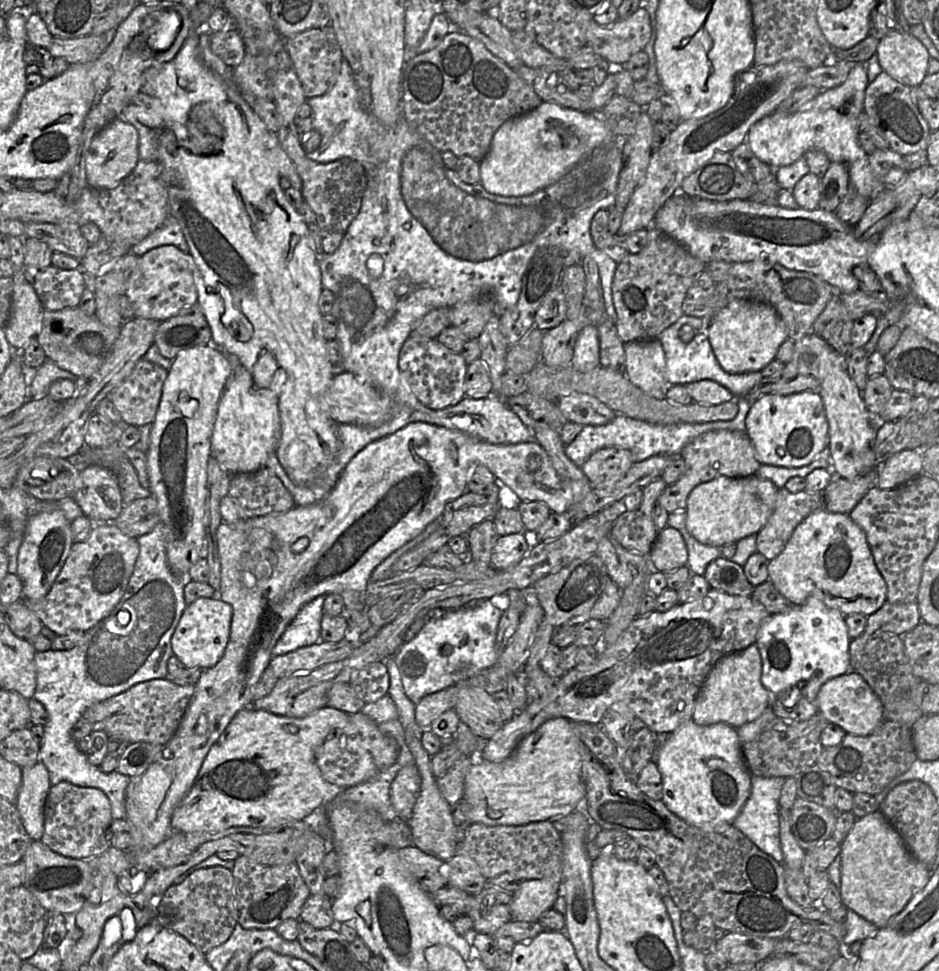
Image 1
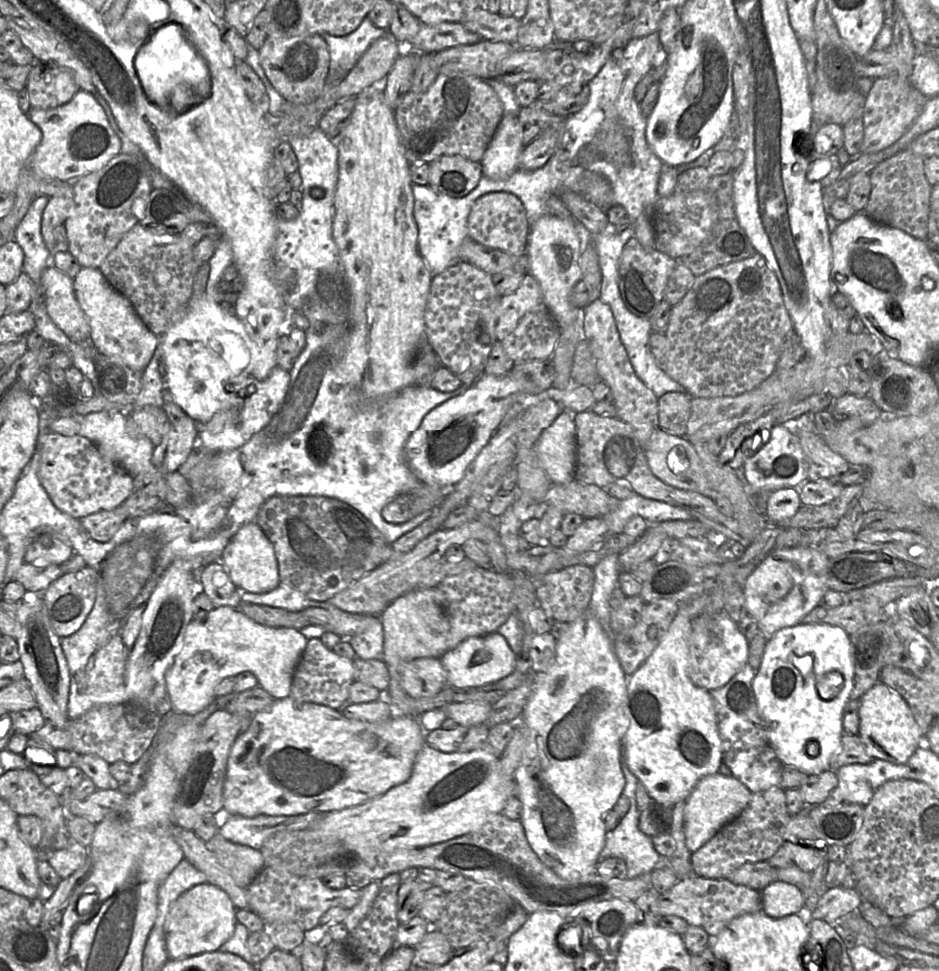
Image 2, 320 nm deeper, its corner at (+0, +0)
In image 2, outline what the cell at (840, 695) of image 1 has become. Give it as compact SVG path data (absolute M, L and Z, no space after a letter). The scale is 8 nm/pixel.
M878 682L860 699L858 736L874 759L904 764L920 745L921 730L906 700L894 689Z

